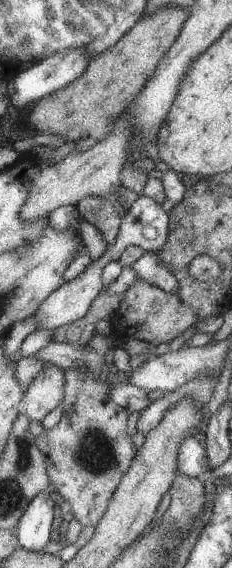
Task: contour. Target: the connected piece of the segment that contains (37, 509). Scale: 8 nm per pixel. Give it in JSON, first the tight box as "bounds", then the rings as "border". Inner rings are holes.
{"bounds":[16,492,58,552],"border":[[[49,492],[34,496],[24,510],[16,529],[18,549],[42,552],[50,541],[50,534],[58,522],[58,508]]]}

